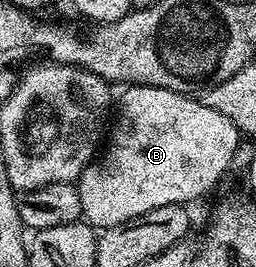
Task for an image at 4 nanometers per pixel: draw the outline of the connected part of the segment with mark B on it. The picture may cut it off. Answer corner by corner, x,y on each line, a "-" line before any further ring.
130,85
123,91
126,92
122,95
122,104
116,107
118,124
114,127
106,156
90,162
76,182
82,219
95,229
119,227
152,209
190,205
193,199
200,198
221,181
238,151
240,133
236,125
232,125
224,113
204,105
201,98
163,87
141,85

